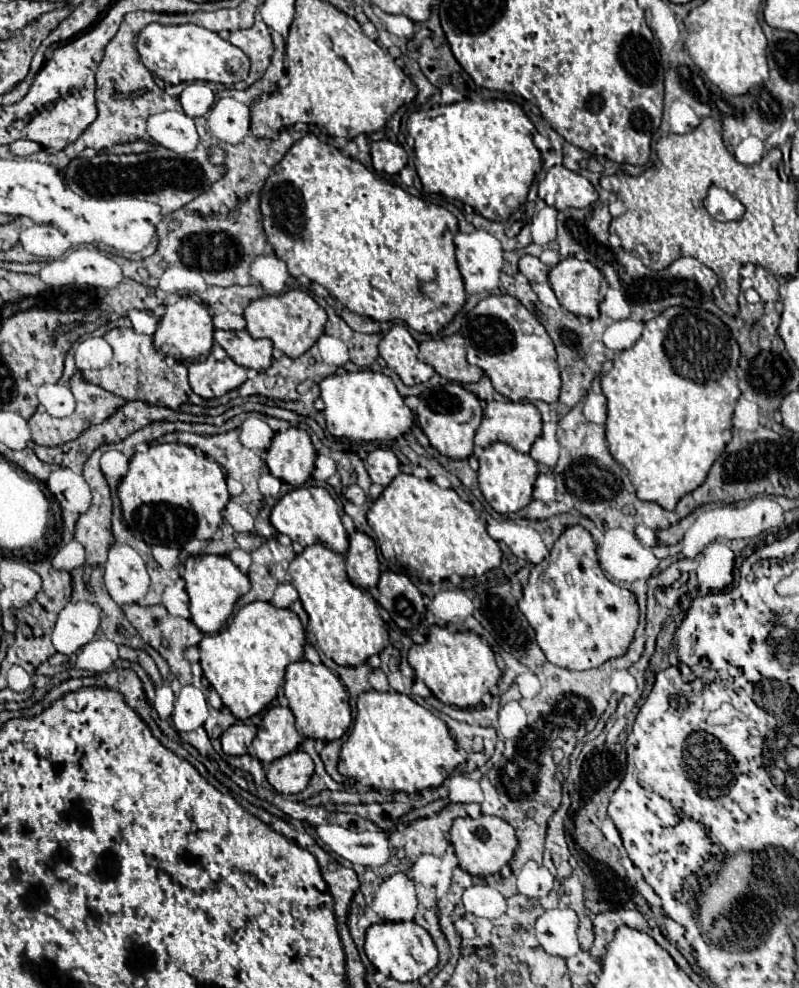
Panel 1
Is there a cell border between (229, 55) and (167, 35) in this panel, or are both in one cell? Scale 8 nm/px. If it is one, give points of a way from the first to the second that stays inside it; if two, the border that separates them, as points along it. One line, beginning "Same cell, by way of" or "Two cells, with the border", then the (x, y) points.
Same cell, by way of (222, 54)

